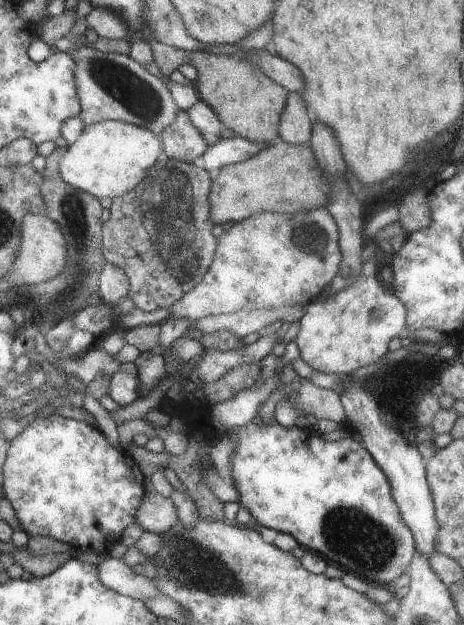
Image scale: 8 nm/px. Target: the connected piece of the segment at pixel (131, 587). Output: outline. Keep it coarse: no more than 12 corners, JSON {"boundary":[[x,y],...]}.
{"boundary":[[110,556],[97,567],[106,589],[139,601],[159,594],[150,578]]}

